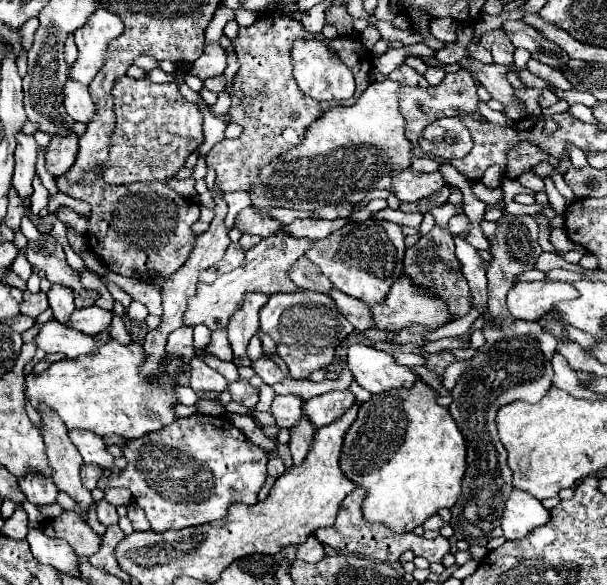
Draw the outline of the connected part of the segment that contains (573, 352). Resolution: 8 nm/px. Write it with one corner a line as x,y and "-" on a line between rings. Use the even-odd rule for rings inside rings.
558,342
558,350
556,352
562,354
574,370
588,372
588,366
590,366
588,358
586,358
588,354
584,352
584,348
580,344
576,344
576,342

